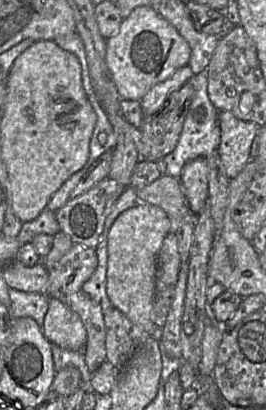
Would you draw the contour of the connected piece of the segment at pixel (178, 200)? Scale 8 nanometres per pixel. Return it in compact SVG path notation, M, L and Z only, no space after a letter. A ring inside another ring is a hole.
M163 173L136 193L140 202L158 206L167 213L172 223L171 231L175 232L187 214L192 213L179 178Z

